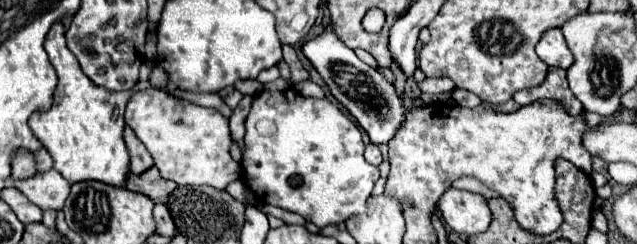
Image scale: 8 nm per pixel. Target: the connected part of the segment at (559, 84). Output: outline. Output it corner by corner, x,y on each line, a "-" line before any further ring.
548,68
548,74
546,74
544,82
538,88
514,94
514,100
520,106
530,104
530,102
534,102
538,98
554,98
554,100
562,102
570,114
580,114
582,112
580,102
574,98
574,94
568,88
566,70
560,70
560,68

